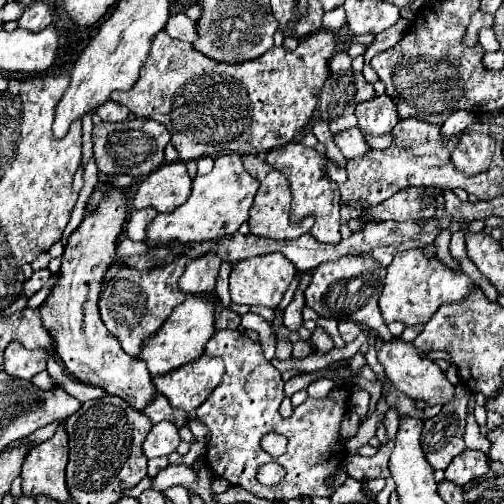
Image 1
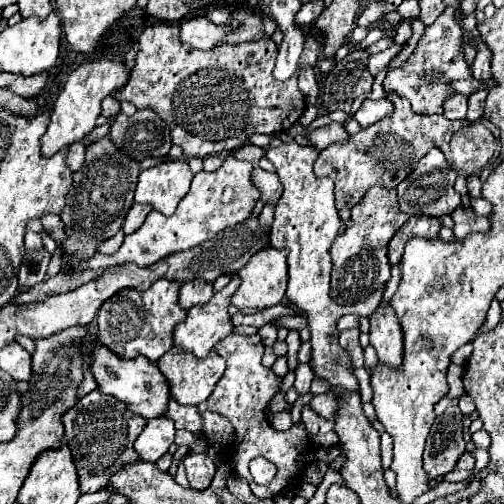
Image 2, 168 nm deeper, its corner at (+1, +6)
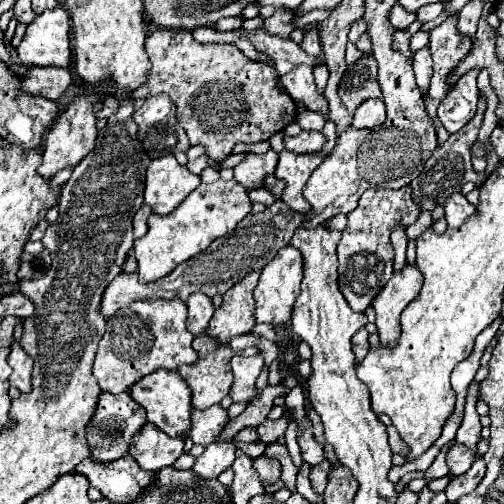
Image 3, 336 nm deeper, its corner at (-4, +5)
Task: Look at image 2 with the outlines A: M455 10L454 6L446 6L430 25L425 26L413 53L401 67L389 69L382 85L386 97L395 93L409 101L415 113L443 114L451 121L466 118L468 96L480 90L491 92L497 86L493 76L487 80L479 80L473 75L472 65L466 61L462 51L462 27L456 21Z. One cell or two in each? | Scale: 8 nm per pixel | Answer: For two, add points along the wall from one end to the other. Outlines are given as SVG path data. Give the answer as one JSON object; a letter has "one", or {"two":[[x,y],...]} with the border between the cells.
{"A":{"two":[[467,96],[451,95],[443,104],[443,113]]}}

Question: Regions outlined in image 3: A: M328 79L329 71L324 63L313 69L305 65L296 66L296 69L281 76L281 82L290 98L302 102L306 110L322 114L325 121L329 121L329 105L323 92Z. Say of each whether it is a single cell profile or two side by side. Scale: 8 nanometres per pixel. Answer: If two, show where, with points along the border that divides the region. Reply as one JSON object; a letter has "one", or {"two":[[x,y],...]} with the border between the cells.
{"A":{"two":[[313,69],[312,77],[316,89],[322,94]]}}

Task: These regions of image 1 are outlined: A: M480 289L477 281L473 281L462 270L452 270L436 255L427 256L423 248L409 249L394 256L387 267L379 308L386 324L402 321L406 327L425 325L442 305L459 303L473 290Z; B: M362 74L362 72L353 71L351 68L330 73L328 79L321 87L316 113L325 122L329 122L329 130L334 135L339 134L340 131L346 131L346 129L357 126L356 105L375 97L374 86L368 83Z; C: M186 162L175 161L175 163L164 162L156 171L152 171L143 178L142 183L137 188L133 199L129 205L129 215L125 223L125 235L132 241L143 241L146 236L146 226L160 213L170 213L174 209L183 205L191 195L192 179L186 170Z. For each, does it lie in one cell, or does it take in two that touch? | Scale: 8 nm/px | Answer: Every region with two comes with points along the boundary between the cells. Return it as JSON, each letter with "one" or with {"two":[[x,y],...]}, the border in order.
{"A":"one","B":"one","C":{"two":[[130,207],[139,209],[151,206],[158,214]]}}

